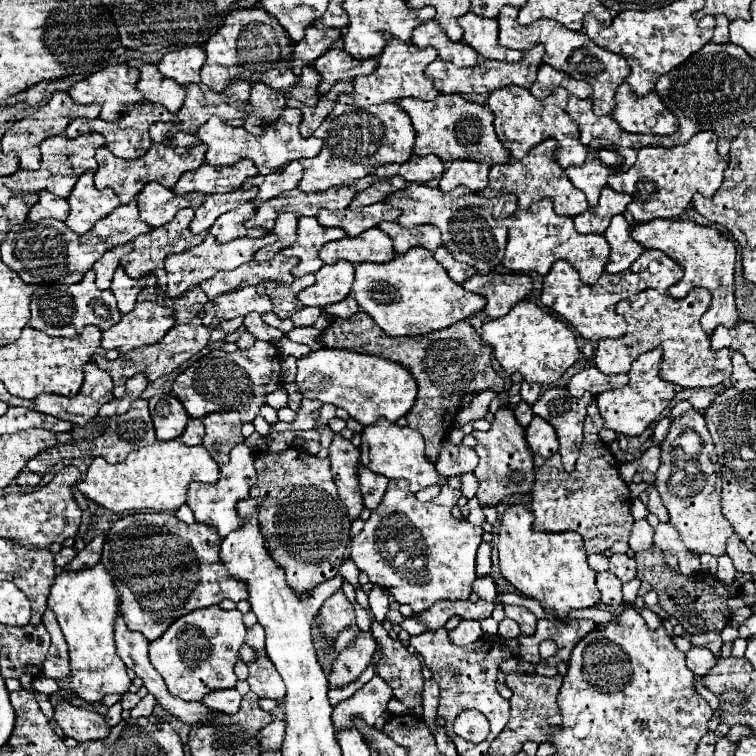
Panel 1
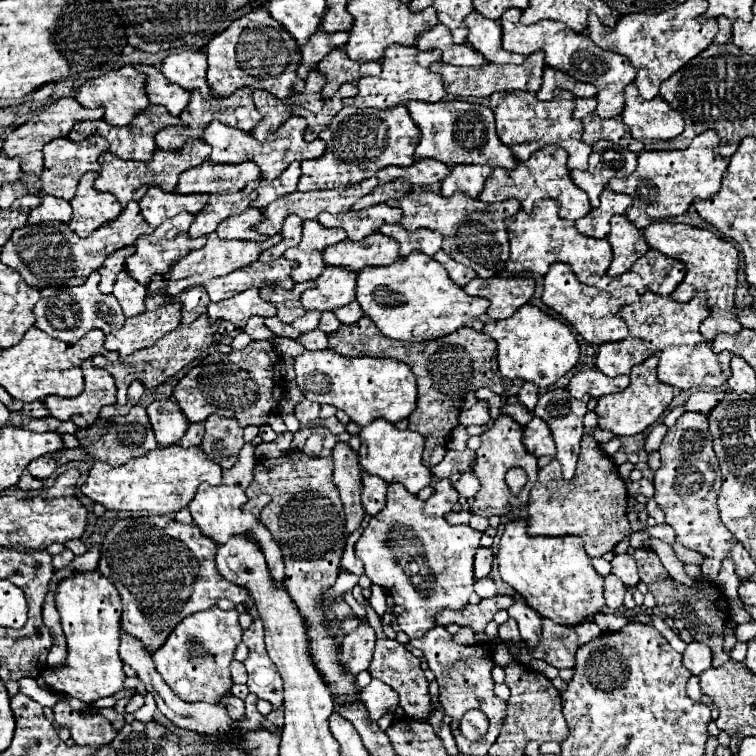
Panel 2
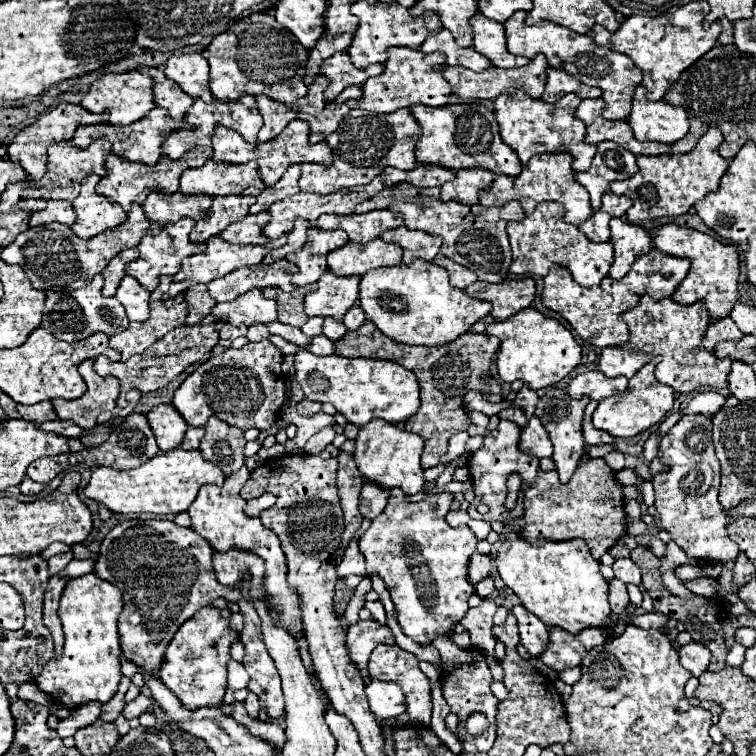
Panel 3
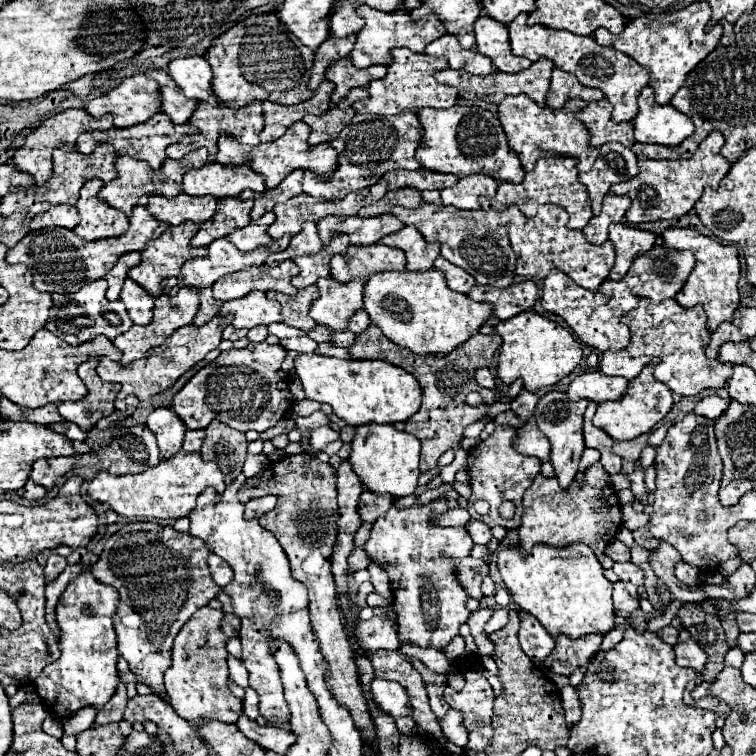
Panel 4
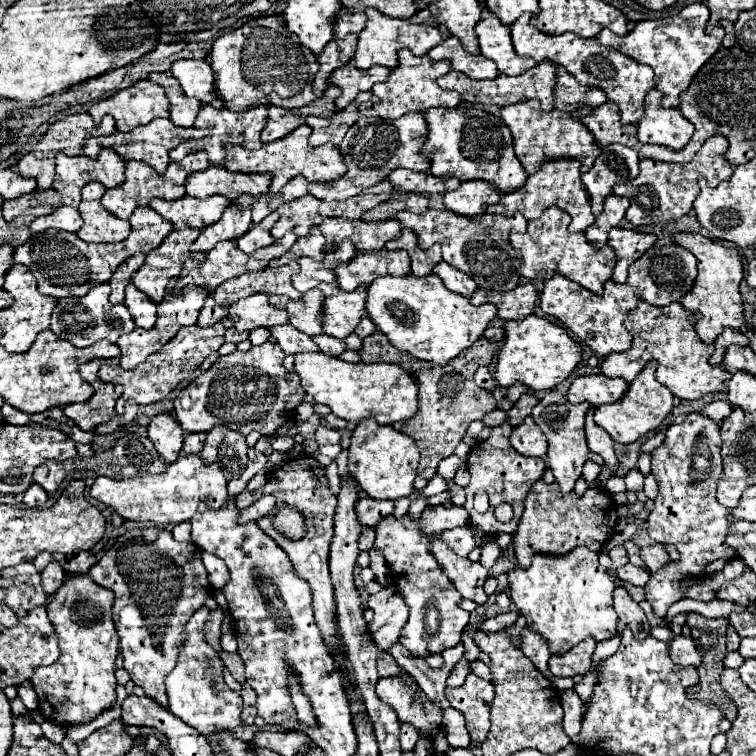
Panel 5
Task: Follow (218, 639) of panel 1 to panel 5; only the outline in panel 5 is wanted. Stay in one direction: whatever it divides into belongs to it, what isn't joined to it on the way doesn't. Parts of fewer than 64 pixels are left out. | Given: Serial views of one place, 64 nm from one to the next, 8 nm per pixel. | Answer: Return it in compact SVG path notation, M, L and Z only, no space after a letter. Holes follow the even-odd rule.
M198 608L194 616L188 620L184 630L184 642L178 652L178 662L174 670L166 676L166 692L168 692L168 708L174 716L182 718L188 726L196 728L200 734L208 736L216 728L238 728L242 724L242 698L234 690L230 690L224 682L224 662L206 638L204 624L208 622L210 610Z

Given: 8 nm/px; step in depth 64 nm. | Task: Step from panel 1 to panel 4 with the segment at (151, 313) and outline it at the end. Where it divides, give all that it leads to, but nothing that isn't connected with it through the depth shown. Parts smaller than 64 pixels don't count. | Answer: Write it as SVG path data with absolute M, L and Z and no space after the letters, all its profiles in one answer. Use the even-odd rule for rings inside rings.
M180 288L180 292L176 296L172 296L172 298L170 296L164 296L162 302L158 302L154 306L154 318L152 318L150 324L146 324L146 326L136 326L134 324L128 332L124 332L118 338L114 338L112 344L122 352L120 364L130 364L132 360L136 360L140 356L146 356L146 352L150 348L162 344L164 338L168 338L176 328L190 324L192 318L194 318L194 314L196 314L196 310L198 310L198 304L200 302L198 302L198 296L196 296L196 290L194 288Z

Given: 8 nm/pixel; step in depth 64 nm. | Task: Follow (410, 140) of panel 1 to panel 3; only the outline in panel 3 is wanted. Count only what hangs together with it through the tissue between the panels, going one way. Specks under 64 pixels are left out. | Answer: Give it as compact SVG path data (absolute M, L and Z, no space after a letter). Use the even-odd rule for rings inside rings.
M356 108L356 110L350 110L348 116L340 120L340 126L334 132L342 134L342 140L336 148L332 148L336 150L332 164L330 166L314 164L314 162L302 164L302 176L298 182L302 192L328 194L342 188L364 186L388 166L394 166L400 170L412 170L416 166L414 146L420 138L420 126L416 124L408 108L400 108L398 112L392 112L386 116L378 116L368 110Z

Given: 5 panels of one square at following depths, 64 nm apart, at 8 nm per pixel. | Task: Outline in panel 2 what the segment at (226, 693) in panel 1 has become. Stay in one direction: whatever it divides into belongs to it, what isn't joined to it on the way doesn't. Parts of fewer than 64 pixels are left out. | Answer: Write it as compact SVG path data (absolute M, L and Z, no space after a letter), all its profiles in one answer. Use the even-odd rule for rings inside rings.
M228 694L228 696L222 696L220 702L226 706L228 710L228 716L232 720L240 720L240 716L244 716L244 702L240 698L236 698L234 694Z

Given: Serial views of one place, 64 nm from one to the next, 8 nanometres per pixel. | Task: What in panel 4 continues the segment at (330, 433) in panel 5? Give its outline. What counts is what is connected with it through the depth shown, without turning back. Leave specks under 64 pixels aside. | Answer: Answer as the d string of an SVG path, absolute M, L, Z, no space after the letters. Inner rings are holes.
M324 426L324 428L318 428L312 432L312 438L310 438L310 446L314 448L314 452L320 452L326 444L334 442L338 438L338 432L332 428L332 426Z

